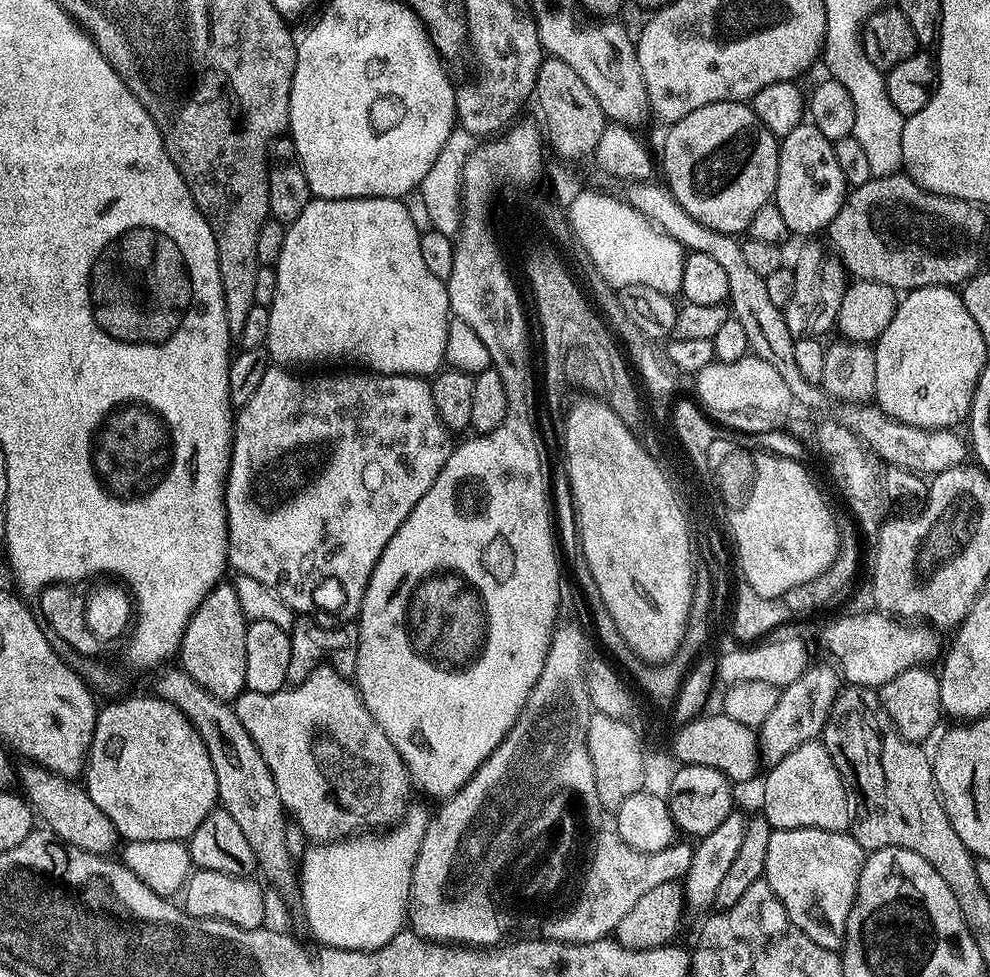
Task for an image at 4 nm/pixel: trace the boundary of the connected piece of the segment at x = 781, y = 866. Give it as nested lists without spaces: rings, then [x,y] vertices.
[[[778,828],[770,834],[763,879],[786,906],[786,914],[810,942],[839,953],[844,947],[846,918],[856,897],[866,849],[848,832],[817,828]]]

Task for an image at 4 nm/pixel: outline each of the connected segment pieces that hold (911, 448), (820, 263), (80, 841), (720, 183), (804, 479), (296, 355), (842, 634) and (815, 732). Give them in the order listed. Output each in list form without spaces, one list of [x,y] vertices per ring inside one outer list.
[[[869,402],[859,406],[852,406],[847,409],[848,413],[842,416],[843,423],[847,424],[849,430],[855,436],[864,441],[868,445],[873,456],[885,465],[894,468],[905,468],[907,472],[917,474],[935,474],[937,472],[945,472],[954,466],[965,463],[970,456],[970,448],[964,440],[959,436],[959,431],[950,428],[919,428],[918,426],[910,426],[903,424],[897,420],[891,420],[885,412],[875,403]]]
[[[804,242],[794,263],[794,298],[784,310],[786,326],[790,326],[793,338],[824,338],[833,331],[838,306],[842,306],[842,294],[847,290],[850,277],[839,256],[816,242]]]
[[[28,762],[22,766],[18,770],[18,782],[39,821],[79,849],[96,855],[109,855],[120,837],[110,818],[94,805],[87,789],[69,777],[46,771],[40,765]]]
[[[738,100],[702,106],[702,110],[686,114],[686,118],[671,125],[667,131],[663,179],[682,210],[710,226],[710,230],[747,233],[754,214],[776,195],[780,157],[778,137],[758,122],[747,103]]]
[[[719,438],[713,442],[711,448],[711,470],[713,477],[717,479],[718,486],[724,487],[725,510],[727,512],[727,525],[730,529],[731,539],[734,541],[735,558],[739,560],[742,568],[742,574],[745,575],[746,582],[758,593],[766,598],[782,598],[786,590],[794,590],[794,586],[802,586],[802,582],[810,582],[818,578],[834,562],[836,551],[840,549],[840,530],[836,526],[836,516],[834,512],[828,509],[828,504],[824,501],[824,496],[820,493],[818,485],[812,481],[812,476],[803,467],[805,466],[799,460],[788,460],[786,457],[775,456],[769,452],[756,451],[754,449],[744,449],[741,446],[728,448],[724,438]]]
[[[367,196],[361,200],[322,200],[313,198],[298,214],[292,224],[287,225],[282,242],[282,254],[276,263],[276,277],[278,286],[274,290],[274,302],[268,307],[270,314],[270,334],[266,349],[269,357],[277,365],[289,370],[299,369],[299,364],[324,364],[327,360],[349,360],[352,366],[359,366],[377,376],[419,376],[431,378],[445,367],[446,334],[450,309],[448,307],[448,290],[445,281],[434,278],[422,258],[420,245],[421,231],[416,229],[407,213],[407,206],[403,199],[391,200]]]
[[[879,610],[871,611],[844,616],[828,628],[831,659],[839,666],[843,679],[849,685],[879,690],[883,684],[890,682],[890,678],[898,678],[902,670],[931,665],[931,660],[941,655],[942,647],[935,627],[917,626]]]
[[[813,663],[798,679],[780,689],[774,711],[758,730],[760,752],[765,765],[782,762],[786,754],[798,750],[798,746],[813,743],[823,733],[830,710],[842,691],[841,673],[831,663],[828,664]]]

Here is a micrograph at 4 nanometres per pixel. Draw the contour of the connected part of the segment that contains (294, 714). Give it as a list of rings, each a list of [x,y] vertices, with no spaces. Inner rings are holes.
[[[318,667],[306,682],[285,686],[271,694],[246,690],[236,697],[234,707],[238,722],[242,722],[246,734],[254,738],[254,746],[258,746],[274,778],[274,786],[278,786],[285,809],[312,842],[331,842],[351,837],[357,830],[390,826],[407,812],[410,803],[408,768],[364,705],[355,683],[337,674],[335,668]]]

